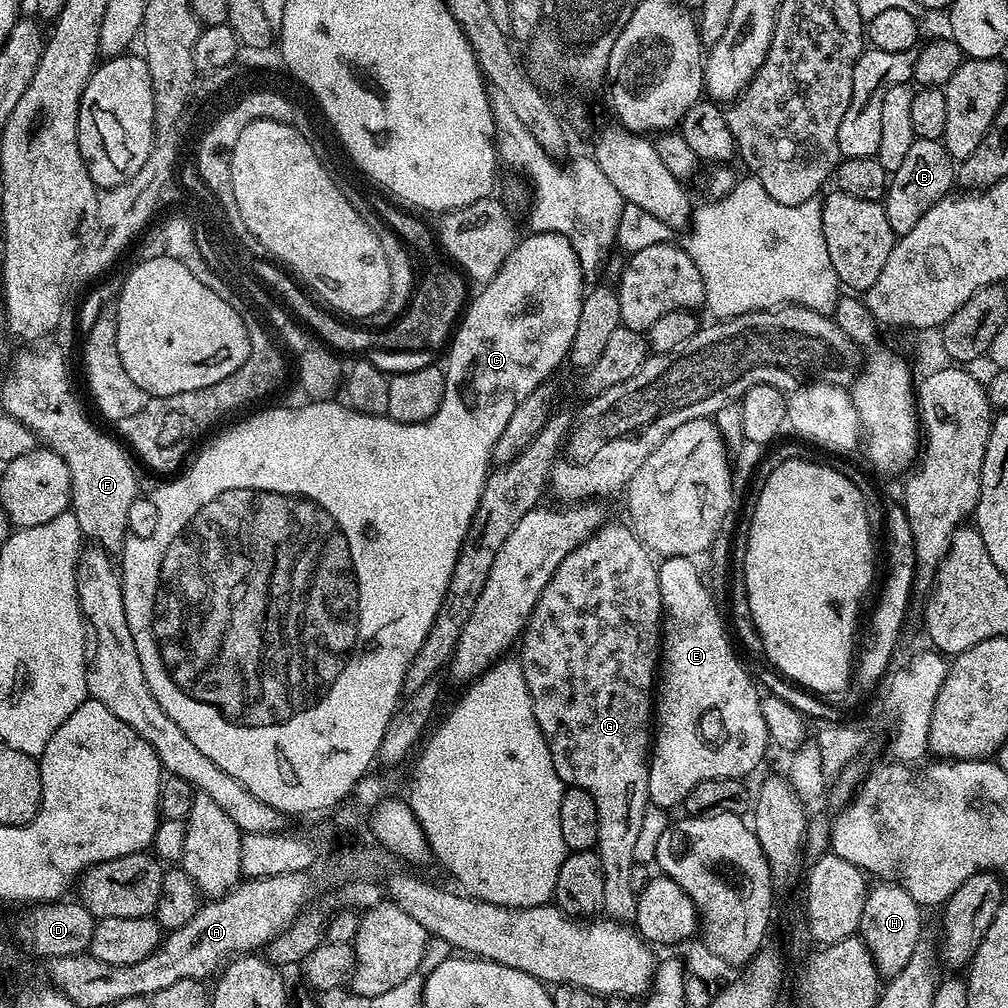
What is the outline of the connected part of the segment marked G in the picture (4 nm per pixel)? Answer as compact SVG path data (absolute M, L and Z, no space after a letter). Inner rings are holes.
M606 522L593 536L586 538L566 558L562 558L562 566L554 570L550 582L546 582L546 590L538 598L534 610L528 619L528 625L518 641L518 659L522 666L522 674L526 674L526 686L530 690L530 698L534 706L534 718L538 718L538 726L546 738L546 746L550 750L550 758L554 762L554 770L558 778L573 788L581 788L594 798L598 806L598 842L595 852L600 855L602 874L604 875L603 911L613 920L628 922L636 915L636 898L638 893L630 888L627 877L628 868L634 863L634 842L638 839L642 827L643 814L649 808L648 798L648 762L650 759L650 717L654 712L654 677L658 672L660 646L662 643L662 598L658 590L657 561L649 552L627 523L612 524Z

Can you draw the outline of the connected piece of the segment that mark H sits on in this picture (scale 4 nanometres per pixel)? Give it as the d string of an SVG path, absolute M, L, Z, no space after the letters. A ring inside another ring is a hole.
M876 882L869 887L862 906L858 935L870 950L872 961L876 963L881 977L890 978L898 974L898 970L910 962L910 954L914 954L914 946L918 946L925 931L920 912L922 913L922 905L914 902L914 898L910 898L910 894L906 894L906 890L898 883Z

